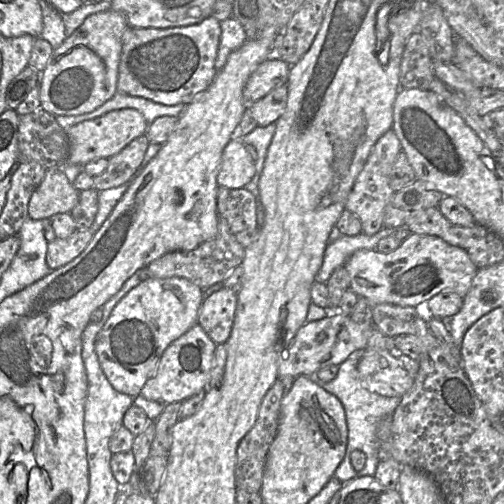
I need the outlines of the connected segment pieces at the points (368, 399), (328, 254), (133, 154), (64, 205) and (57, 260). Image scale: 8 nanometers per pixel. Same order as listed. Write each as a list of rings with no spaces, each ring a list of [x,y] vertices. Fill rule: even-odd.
[[[356,350],[338,366],[337,376],[331,382],[324,383],[317,379],[316,376],[306,376],[317,383],[326,392],[334,395],[342,404],[346,423],[348,428],[348,442],[345,456],[335,471],[334,477],[342,483],[350,481],[362,476],[374,476],[379,461],[380,441],[377,436],[379,423],[386,417],[392,417],[395,409],[398,407],[401,398],[385,397],[369,392],[365,389],[360,381],[357,370],[357,364],[363,356],[364,350]],[[354,450],[361,450],[366,454],[366,463],[362,470],[356,471],[351,463],[351,453]]]
[[[383,227],[374,235],[360,233],[355,236],[341,235],[329,243],[325,249],[322,266],[315,276],[315,281],[326,284],[333,271],[344,266],[345,262],[359,250],[375,250],[378,242],[394,234],[395,228]]]
[[[146,134],[134,139],[118,154],[109,158],[106,170],[94,178],[97,191],[121,186],[127,182],[143,161],[150,141]]]
[[[63,167],[49,168],[32,193],[28,205],[29,218],[42,220],[59,213],[70,213],[78,203],[79,193],[66,177]]]
[[[77,230],[66,239],[56,238],[48,243],[46,263],[51,271],[57,270],[80,255],[92,240],[92,230]]]

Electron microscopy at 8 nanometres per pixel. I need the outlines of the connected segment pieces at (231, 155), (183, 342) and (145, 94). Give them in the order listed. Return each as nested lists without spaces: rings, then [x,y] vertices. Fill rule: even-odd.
[[[233,138],[225,146],[217,175],[220,187],[238,189],[247,185],[256,173],[255,160],[246,150],[242,139]]]
[[[198,323],[195,324],[166,348],[153,376],[147,380],[140,395],[146,400],[167,405],[184,402],[207,389],[216,346],[202,327]]]
[[[208,16],[198,24],[171,28],[127,28],[118,67],[117,89],[163,105],[189,104],[214,81],[220,21]]]

